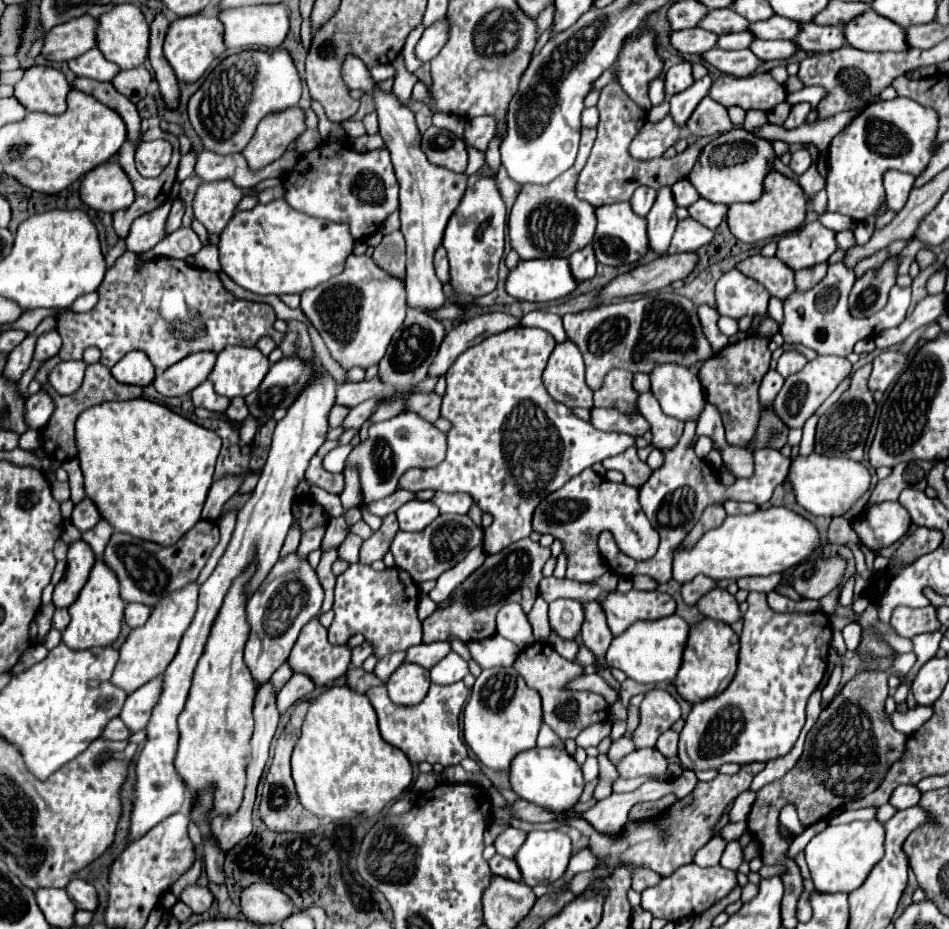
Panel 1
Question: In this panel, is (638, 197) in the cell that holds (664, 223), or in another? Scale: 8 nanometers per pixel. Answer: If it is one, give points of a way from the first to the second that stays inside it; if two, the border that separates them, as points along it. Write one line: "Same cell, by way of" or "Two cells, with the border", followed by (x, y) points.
Two cells, with the border (646, 218), (649, 214), (649, 211), (651, 211), (651, 207), (653, 207), (653, 205), (655, 204), (657, 198), (657, 190)

